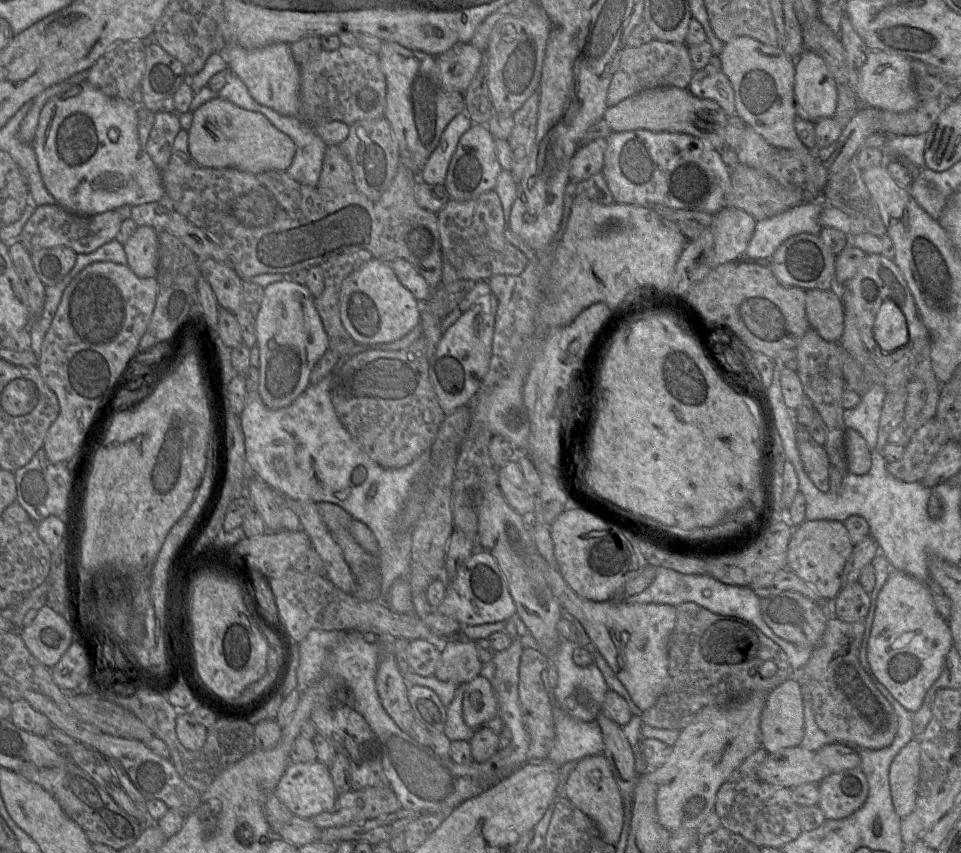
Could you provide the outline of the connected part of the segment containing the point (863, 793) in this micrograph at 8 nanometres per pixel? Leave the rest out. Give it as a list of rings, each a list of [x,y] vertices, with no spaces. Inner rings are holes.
[[[861,768],[828,773],[818,783],[818,806],[827,820],[851,816],[865,803],[869,785]]]

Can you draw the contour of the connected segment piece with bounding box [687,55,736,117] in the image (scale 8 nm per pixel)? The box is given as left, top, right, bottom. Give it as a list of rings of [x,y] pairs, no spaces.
[[[713,55],[704,68],[695,71],[687,89],[698,98],[710,99],[718,103],[728,117],[736,115],[734,89],[722,70],[718,55]]]

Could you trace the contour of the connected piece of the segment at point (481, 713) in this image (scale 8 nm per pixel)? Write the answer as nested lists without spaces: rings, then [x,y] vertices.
[[[481,675],[466,684],[462,716],[466,725],[474,730],[498,716],[497,700],[491,683]]]

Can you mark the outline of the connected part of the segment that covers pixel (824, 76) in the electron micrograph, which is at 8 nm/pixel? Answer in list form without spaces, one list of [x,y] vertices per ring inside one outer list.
[[[808,49],[795,62],[794,95],[798,117],[813,123],[833,117],[837,105],[836,82],[825,60]]]

